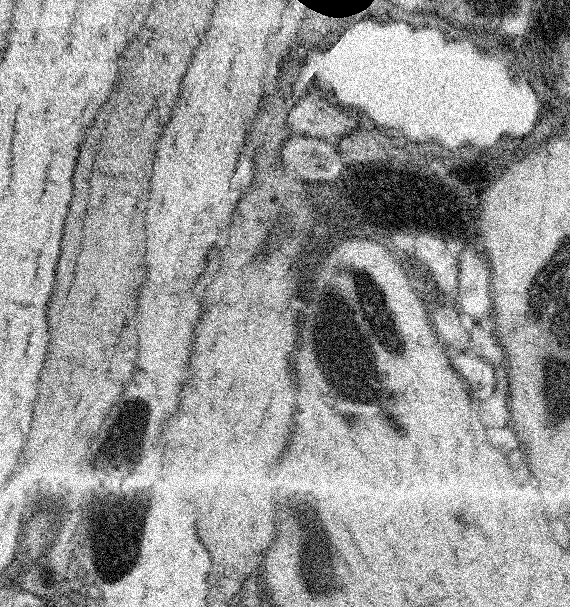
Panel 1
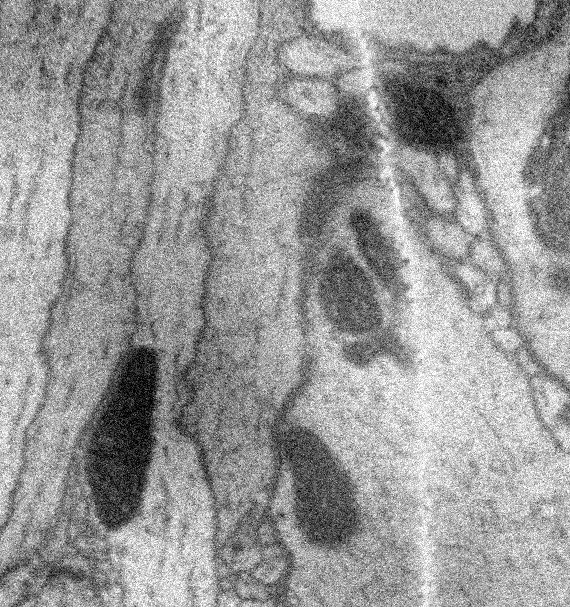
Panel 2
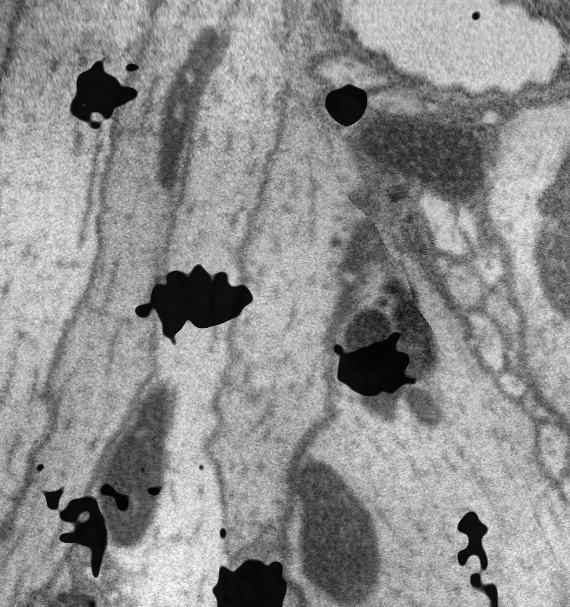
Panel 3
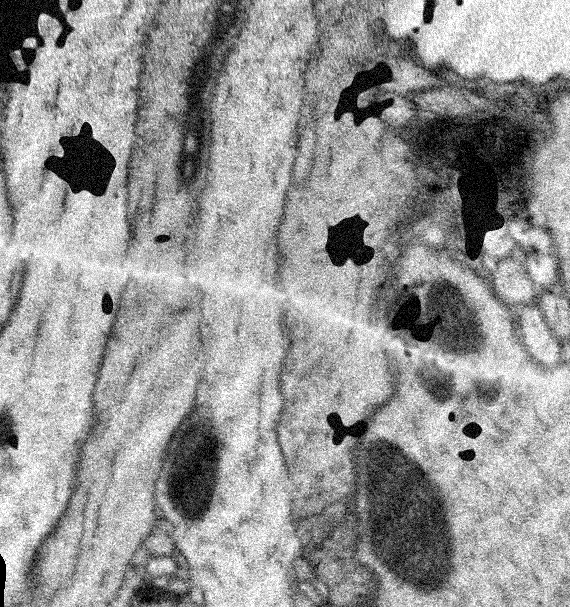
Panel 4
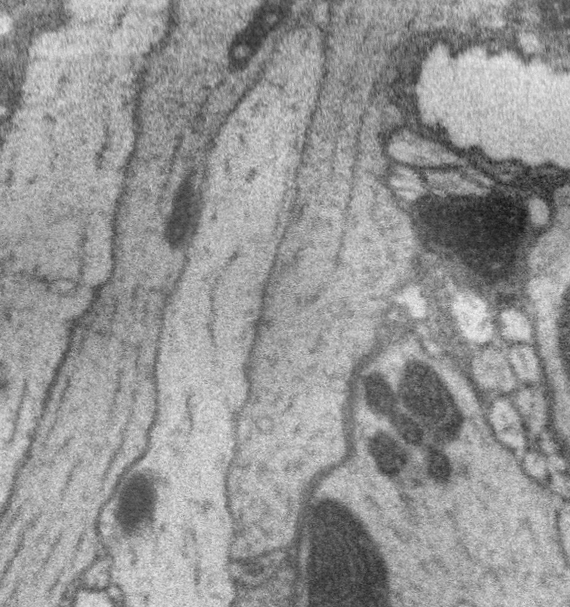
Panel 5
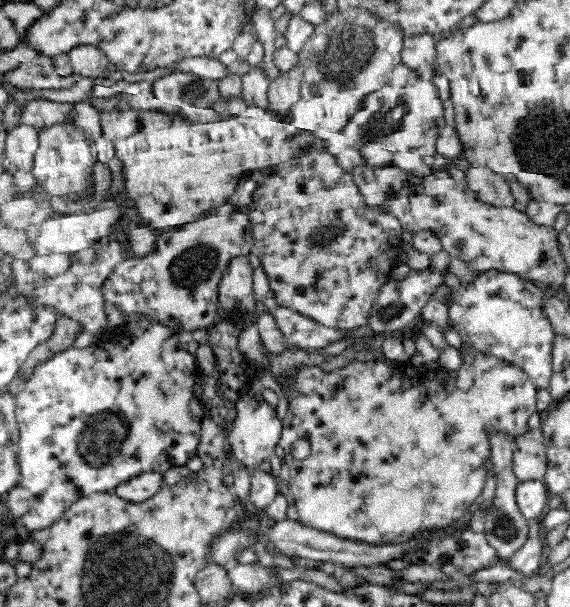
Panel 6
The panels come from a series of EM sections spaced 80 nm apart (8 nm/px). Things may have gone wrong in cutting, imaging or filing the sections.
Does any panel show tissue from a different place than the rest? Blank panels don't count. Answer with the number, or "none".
6

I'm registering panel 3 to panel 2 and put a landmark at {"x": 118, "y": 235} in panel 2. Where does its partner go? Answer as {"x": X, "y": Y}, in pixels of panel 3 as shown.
{"x": 141, "y": 261}

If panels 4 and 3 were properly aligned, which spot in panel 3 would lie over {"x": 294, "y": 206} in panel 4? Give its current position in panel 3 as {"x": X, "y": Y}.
{"x": 268, "y": 229}

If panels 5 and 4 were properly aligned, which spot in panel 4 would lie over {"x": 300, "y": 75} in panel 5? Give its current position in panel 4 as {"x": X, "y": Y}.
{"x": 295, "y": 18}

